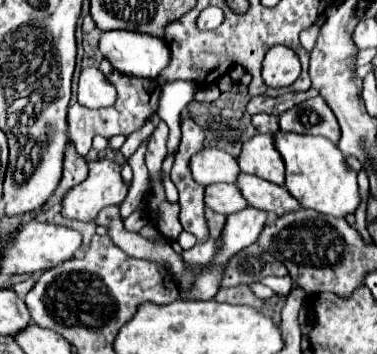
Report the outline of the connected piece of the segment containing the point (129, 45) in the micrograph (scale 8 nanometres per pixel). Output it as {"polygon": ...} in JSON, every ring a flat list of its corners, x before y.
{"polygon":[[110,30,102,34,98,48,116,70,130,76,156,78,168,64,168,46,152,34]]}

